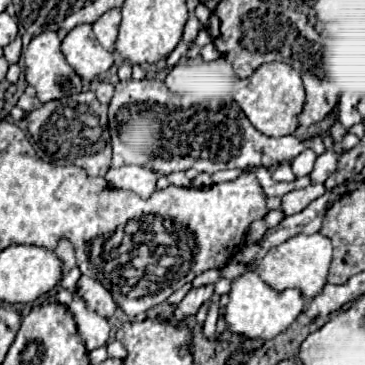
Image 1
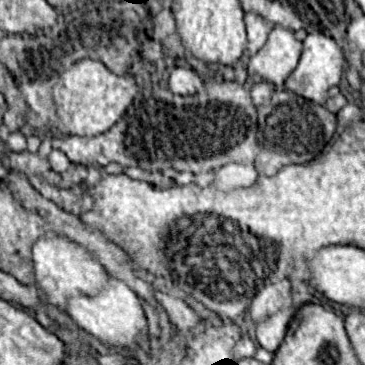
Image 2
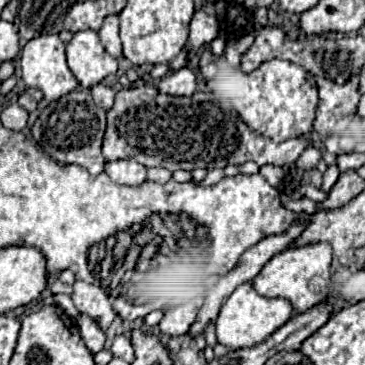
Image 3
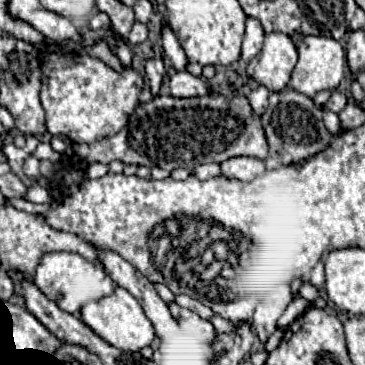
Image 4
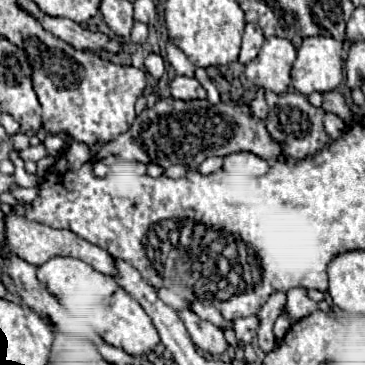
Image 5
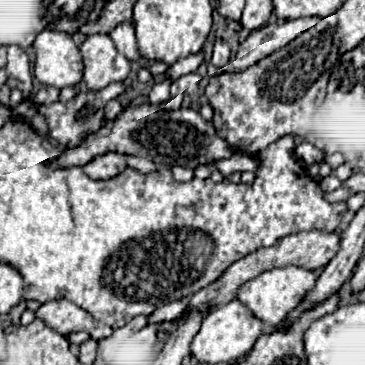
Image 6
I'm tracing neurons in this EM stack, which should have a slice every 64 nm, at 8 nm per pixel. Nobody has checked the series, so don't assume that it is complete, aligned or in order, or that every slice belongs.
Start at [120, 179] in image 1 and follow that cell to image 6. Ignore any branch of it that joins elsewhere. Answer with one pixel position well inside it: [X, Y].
[109, 166]

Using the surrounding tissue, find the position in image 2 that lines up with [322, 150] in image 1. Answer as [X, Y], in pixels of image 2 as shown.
[42, 150]

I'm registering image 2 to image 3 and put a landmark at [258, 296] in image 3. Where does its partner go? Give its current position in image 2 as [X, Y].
[106, 296]

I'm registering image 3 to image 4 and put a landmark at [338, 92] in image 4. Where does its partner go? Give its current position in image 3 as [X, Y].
[26, 92]

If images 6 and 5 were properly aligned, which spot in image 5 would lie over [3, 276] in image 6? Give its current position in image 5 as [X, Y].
[351, 270]

